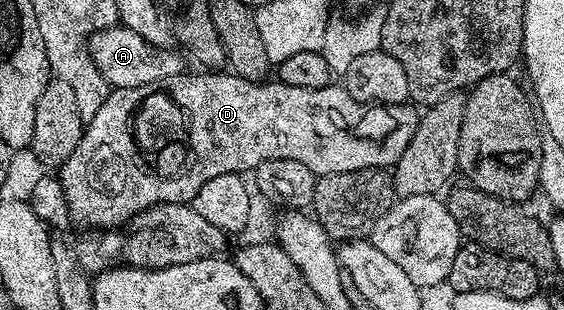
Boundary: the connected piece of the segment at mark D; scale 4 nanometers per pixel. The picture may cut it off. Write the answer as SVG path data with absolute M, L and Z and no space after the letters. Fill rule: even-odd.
M205 70L201 74L202 76L188 76L188 74L172 76L159 82L147 82L147 86L113 88L103 106L99 106L99 110L95 110L95 114L88 117L74 153L59 169L59 179L69 207L69 219L74 225L78 224L81 230L120 229L136 221L142 212L155 207L156 204L189 204L195 198L195 194L203 190L203 182L211 182L211 178L219 178L219 174L249 174L259 166L259 162L267 162L271 158L291 158L295 162L303 162L303 166L307 166L307 170L314 172L317 177L364 168L389 170L399 162L403 150L407 150L407 142L411 142L417 129L419 112L409 102L386 105L360 104L355 98L351 98L351 94L347 94L344 86L303 90L303 86L287 86L280 82L269 84L270 82L248 81L247 78L236 76L229 70Z

